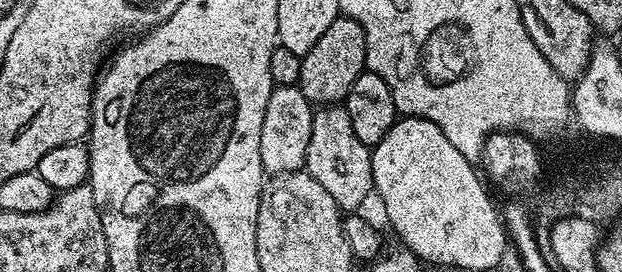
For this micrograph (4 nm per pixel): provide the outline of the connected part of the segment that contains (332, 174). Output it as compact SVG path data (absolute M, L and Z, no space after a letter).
M325 104L314 113L311 124L311 140L307 146L304 169L341 207L342 211L353 212L365 202L373 189L373 156L370 147L355 136L355 127L351 124L351 116L341 104Z

